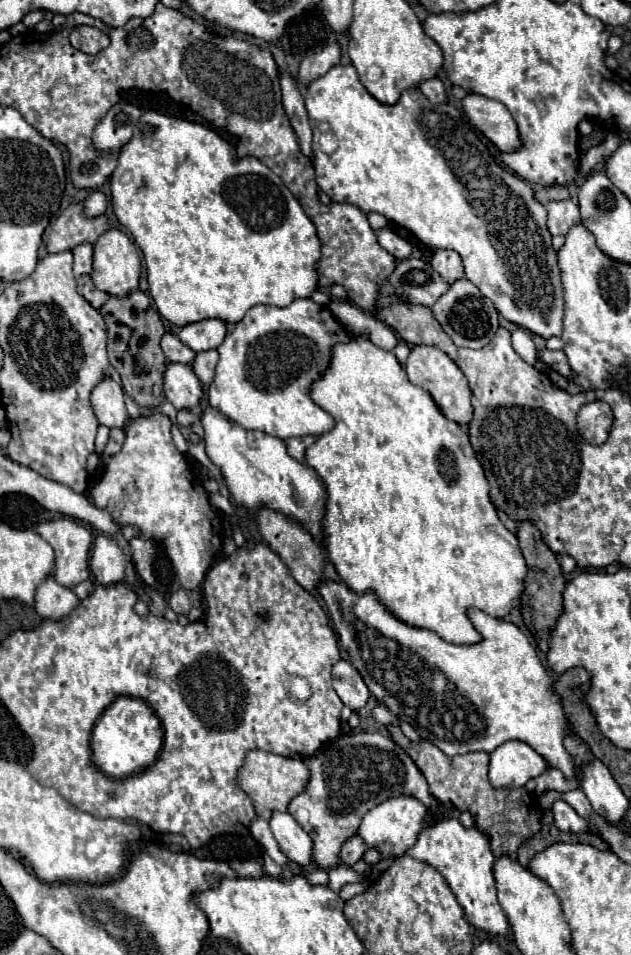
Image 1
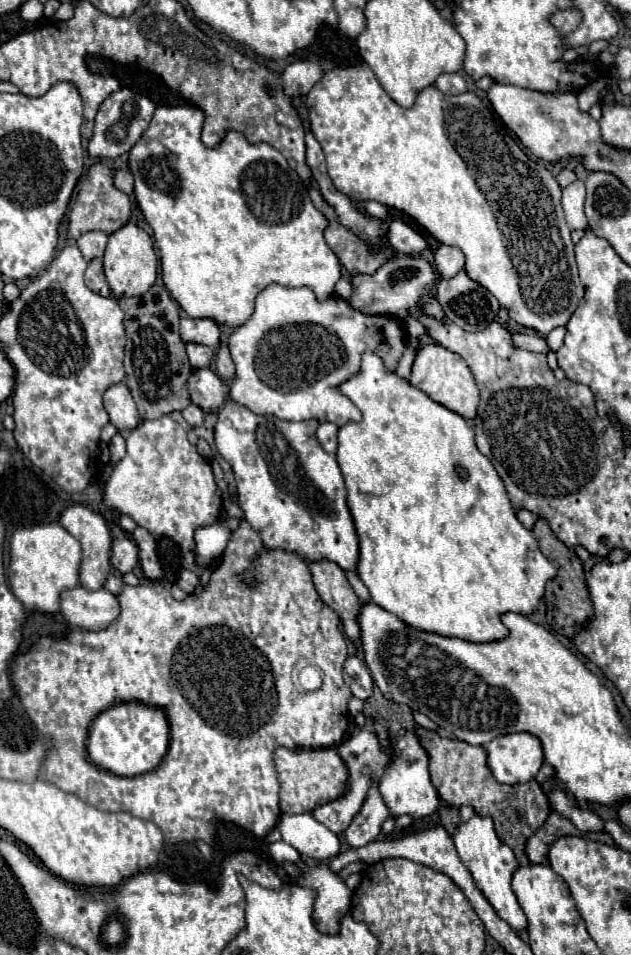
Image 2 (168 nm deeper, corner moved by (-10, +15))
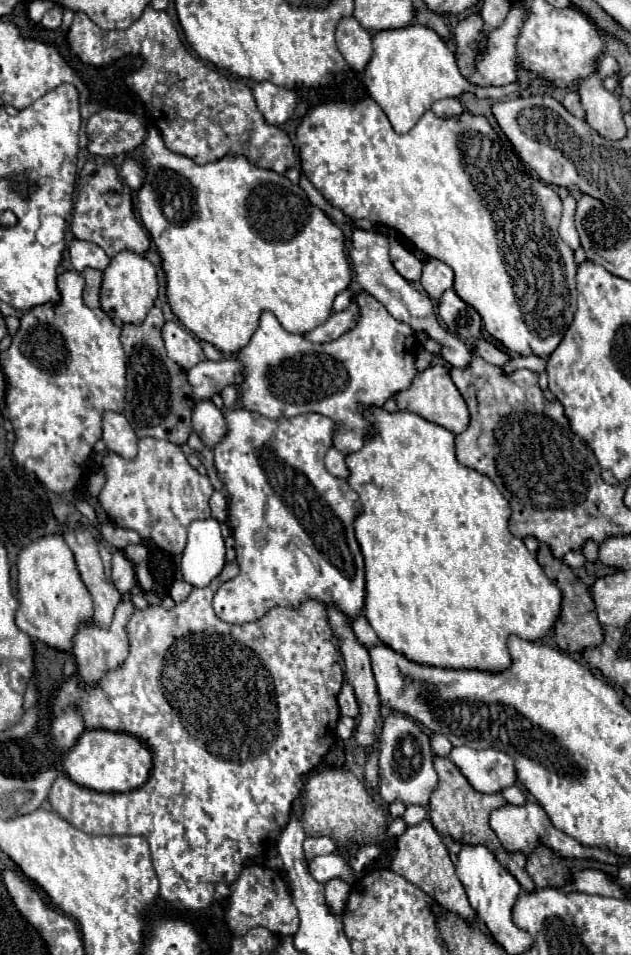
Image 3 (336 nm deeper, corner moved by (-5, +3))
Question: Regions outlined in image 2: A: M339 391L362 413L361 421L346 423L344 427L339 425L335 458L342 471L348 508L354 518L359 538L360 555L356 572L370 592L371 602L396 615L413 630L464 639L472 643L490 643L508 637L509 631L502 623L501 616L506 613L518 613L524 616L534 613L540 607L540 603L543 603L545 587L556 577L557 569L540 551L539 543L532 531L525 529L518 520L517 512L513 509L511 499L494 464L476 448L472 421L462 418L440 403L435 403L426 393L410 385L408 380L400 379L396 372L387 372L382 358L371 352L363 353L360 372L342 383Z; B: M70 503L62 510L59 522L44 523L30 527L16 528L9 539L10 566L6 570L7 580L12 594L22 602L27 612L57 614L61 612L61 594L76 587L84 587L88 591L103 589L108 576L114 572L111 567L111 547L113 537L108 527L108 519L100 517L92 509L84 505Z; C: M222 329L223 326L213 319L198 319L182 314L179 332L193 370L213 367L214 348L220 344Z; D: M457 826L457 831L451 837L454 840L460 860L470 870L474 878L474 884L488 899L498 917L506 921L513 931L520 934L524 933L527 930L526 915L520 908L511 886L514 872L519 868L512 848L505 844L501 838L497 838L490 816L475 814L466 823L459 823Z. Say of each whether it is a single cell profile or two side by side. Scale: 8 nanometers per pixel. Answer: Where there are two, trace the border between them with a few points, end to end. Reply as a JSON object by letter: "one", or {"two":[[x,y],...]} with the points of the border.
{"A":"one","B":{"two":[[58,523],[79,543],[82,550],[82,560],[79,568],[79,582],[81,585]]},"C":{"two":[[185,344],[189,341],[194,341],[213,348]]},"D":"one"}

